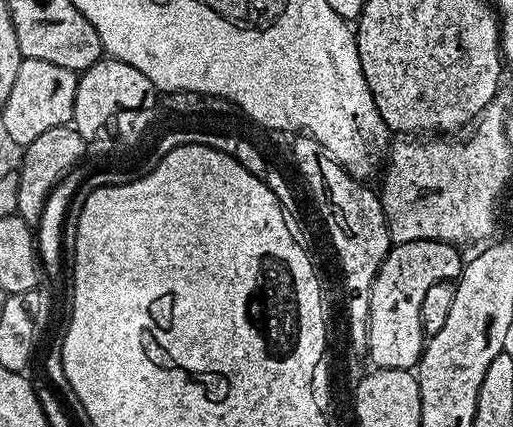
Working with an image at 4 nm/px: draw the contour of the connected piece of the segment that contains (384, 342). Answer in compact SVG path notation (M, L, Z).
M440 237L393 243L390 246L369 290L367 356L369 355L374 368L400 371L416 368L427 342L423 321L419 321L423 297L427 294L427 289L431 289L431 285L460 279L462 266L460 253Z

